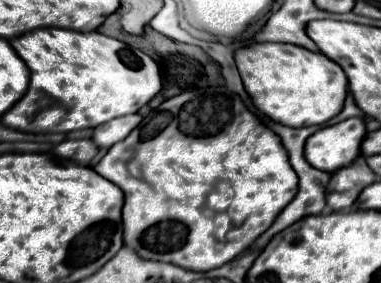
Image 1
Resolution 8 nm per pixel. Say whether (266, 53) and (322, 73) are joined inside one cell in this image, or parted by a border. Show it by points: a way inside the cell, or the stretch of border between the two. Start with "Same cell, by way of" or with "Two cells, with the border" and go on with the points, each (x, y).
Same cell, by way of (296, 59)

